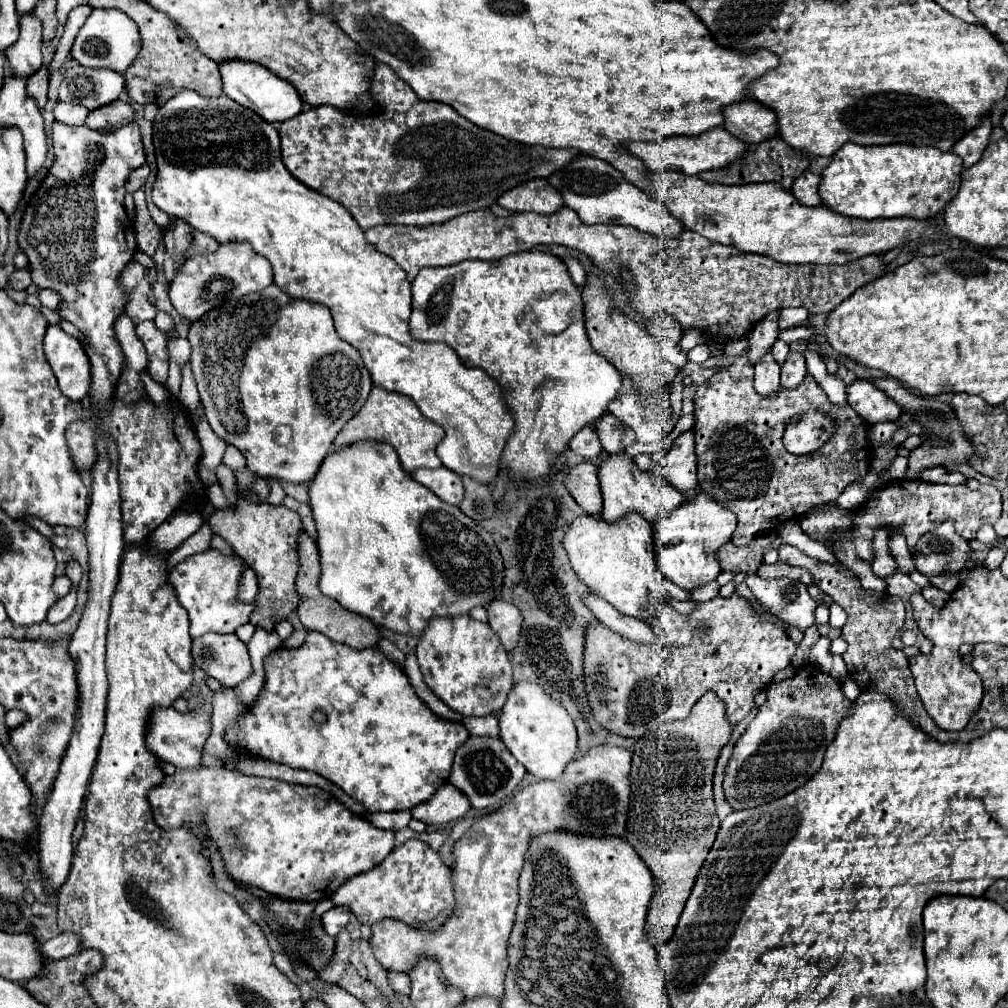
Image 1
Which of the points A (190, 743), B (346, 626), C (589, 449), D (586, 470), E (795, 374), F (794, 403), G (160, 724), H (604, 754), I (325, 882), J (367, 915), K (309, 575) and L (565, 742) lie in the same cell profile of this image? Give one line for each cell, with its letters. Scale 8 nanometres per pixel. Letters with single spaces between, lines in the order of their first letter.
A G
B K
C
D
E
F
H
I
J
L

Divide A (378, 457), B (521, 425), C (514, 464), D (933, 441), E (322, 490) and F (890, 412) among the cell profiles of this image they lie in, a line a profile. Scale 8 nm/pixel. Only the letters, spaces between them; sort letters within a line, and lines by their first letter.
A E
B C
D
F

